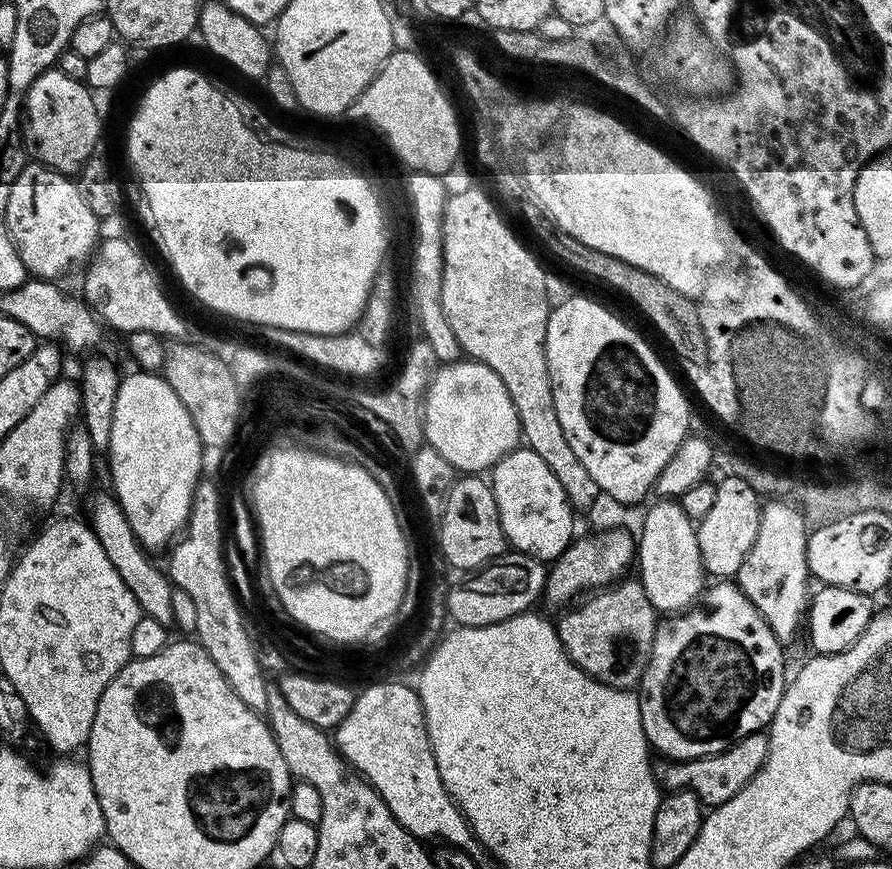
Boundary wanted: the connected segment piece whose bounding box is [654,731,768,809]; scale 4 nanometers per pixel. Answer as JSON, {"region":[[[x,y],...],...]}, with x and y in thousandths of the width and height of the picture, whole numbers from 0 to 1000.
{"region":[[[860,841],[846,842],[826,852],[814,864],[799,870],[788,870],[777,875],[741,873],[741,879],[739,876],[733,887],[737,899],[746,908],[756,911],[776,911],[784,918],[786,926],[799,931],[809,923],[818,923],[818,918],[823,918],[823,914],[827,914],[827,909],[832,909],[832,904],[836,904],[836,900],[841,900],[845,891],[852,888],[852,883],[859,877],[860,867]]]}

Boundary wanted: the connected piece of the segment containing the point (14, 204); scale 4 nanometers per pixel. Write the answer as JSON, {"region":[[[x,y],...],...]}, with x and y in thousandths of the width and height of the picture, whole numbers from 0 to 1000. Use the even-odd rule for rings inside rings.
{"region":[[[39,186],[28,188],[27,194],[20,200],[20,205],[16,205],[16,214],[11,214],[11,228],[7,232],[7,255],[9,257],[9,269],[12,272],[13,277],[18,281],[18,291],[25,297],[28,308],[37,319],[46,322],[57,322],[59,325],[66,323],[66,318],[75,315],[80,308],[85,308],[98,305],[101,296],[109,289],[110,277],[113,275],[114,268],[112,268],[113,254],[101,242],[101,237],[96,232],[96,228],[90,222],[90,213],[84,206],[77,205],[71,198],[62,198],[58,193],[50,193],[47,189]]]}

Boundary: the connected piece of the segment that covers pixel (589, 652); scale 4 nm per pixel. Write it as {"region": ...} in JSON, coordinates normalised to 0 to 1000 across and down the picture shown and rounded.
{"region":[[[698,667],[665,682],[655,695],[624,712],[624,727],[637,755],[650,770],[685,792],[714,791],[731,755],[738,707],[716,669]]]}

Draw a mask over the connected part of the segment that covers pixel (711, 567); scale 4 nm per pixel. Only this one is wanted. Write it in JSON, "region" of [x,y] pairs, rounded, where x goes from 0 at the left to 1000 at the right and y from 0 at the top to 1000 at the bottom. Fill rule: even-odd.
{"region":[[[816,545],[812,554],[803,557],[803,572],[800,582],[796,582],[795,590],[780,603],[780,618],[785,641],[789,648],[790,659],[798,665],[821,665],[825,657],[832,651],[836,638],[841,638],[841,631],[850,619],[850,605],[852,604],[852,591],[854,588],[854,572],[841,562],[830,549]]]}

